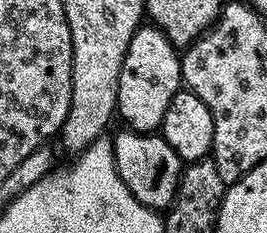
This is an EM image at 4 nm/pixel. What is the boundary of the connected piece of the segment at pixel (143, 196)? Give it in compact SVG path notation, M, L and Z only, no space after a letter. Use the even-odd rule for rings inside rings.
M123 129L119 136L114 136L113 142L117 173L129 193L133 193L133 197L137 197L141 205L151 208L152 211L166 212L175 200L185 160L173 153L169 141L165 141L159 133Z

